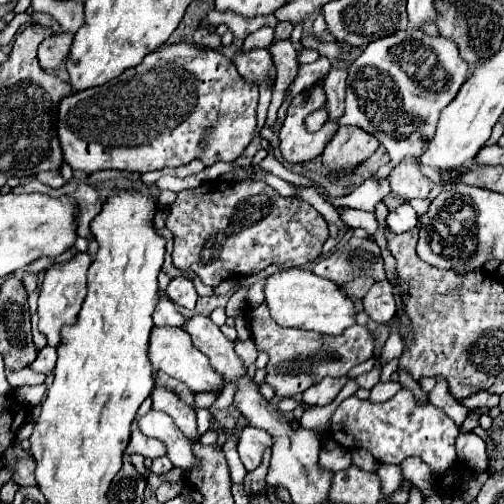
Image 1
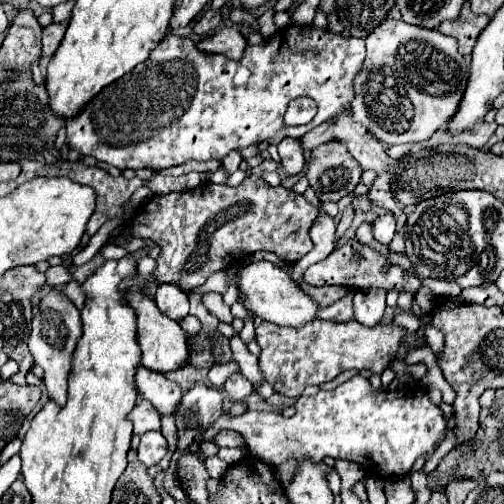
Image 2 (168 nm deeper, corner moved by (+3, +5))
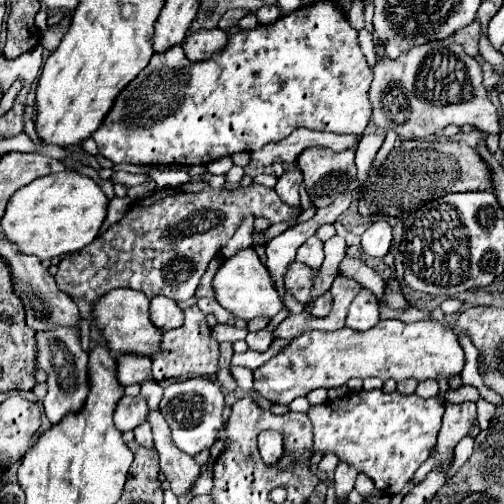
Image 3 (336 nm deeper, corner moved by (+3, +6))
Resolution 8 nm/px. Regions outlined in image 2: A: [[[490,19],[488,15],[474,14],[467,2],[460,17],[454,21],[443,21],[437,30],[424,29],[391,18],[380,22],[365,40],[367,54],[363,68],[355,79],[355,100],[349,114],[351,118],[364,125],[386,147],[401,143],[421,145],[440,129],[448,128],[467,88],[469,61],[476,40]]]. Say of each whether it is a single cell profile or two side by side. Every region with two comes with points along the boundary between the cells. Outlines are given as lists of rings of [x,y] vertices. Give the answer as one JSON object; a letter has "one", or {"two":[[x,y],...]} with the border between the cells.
{"A":{"two":[[437,29],[439,32],[452,36],[457,41],[458,51],[468,61]]}}

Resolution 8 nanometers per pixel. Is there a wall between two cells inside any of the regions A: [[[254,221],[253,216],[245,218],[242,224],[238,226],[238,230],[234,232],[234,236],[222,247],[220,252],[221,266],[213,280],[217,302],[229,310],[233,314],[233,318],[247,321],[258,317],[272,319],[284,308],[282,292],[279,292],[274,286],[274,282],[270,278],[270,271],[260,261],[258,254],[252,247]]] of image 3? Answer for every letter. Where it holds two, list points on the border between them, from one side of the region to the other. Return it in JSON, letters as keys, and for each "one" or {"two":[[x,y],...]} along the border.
{"A":{"two":[[251,247],[240,249],[229,257],[222,259]]}}

